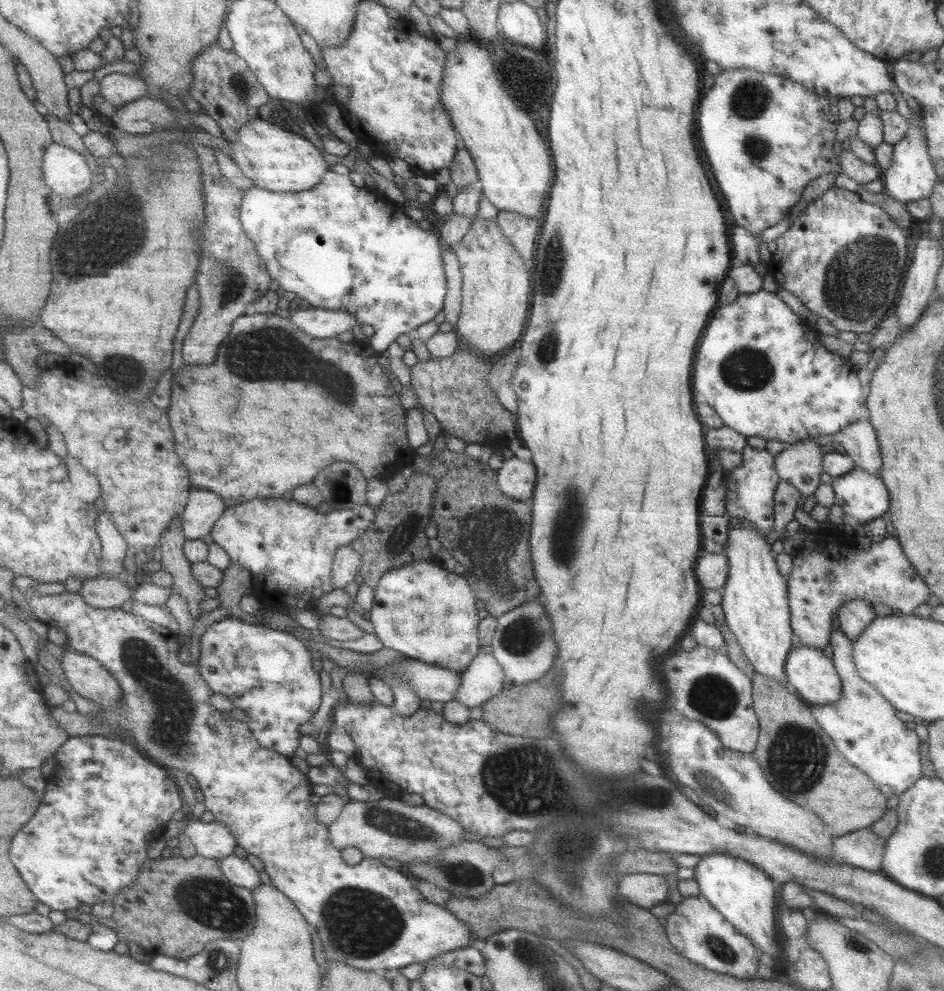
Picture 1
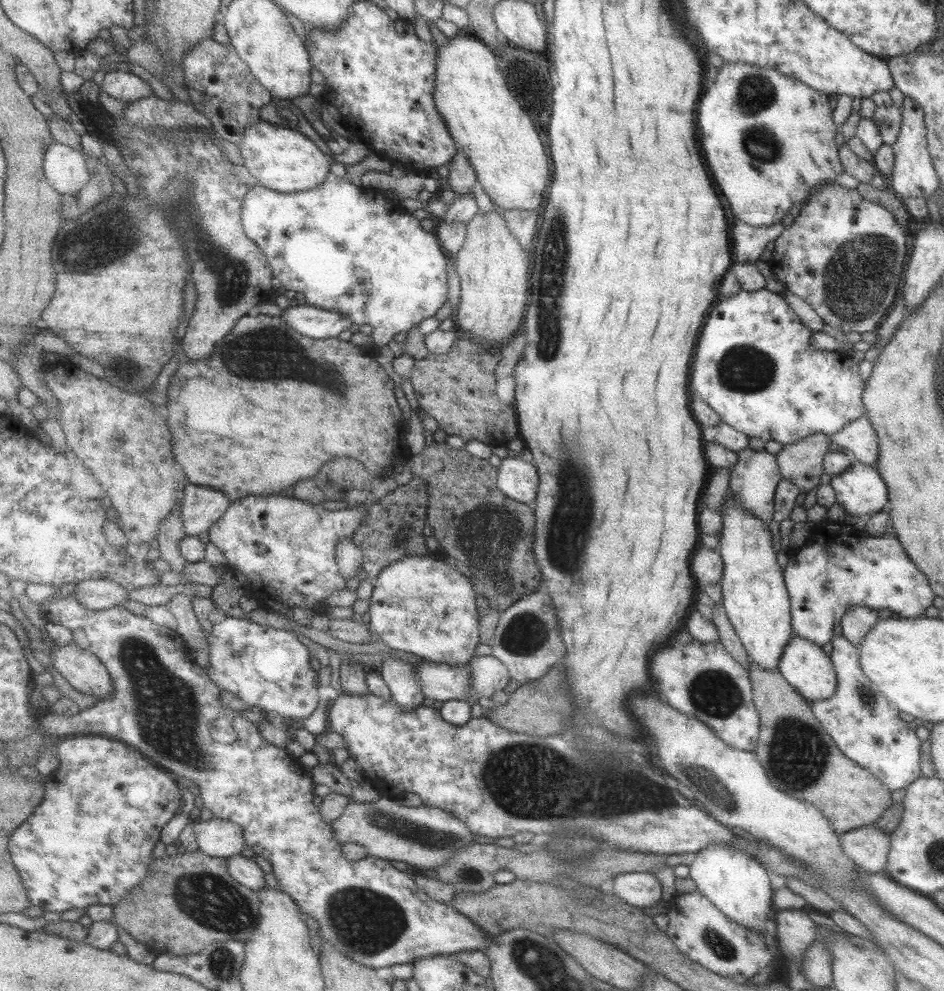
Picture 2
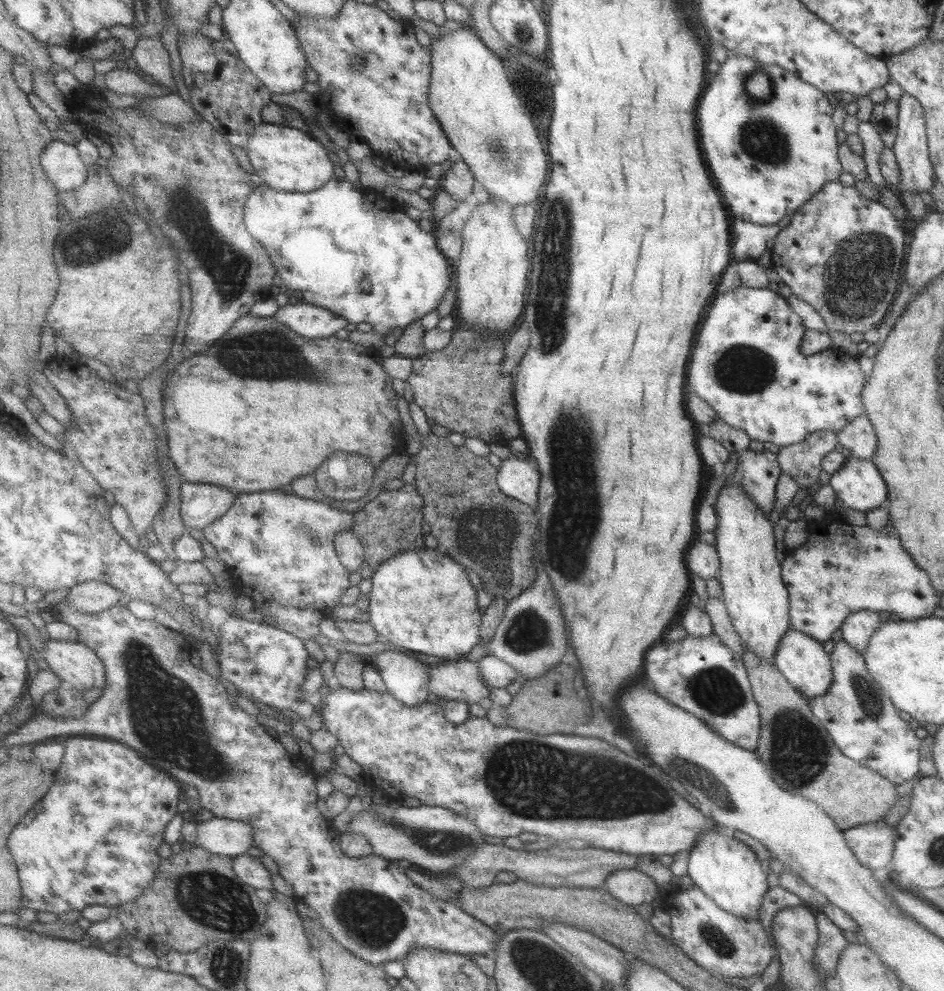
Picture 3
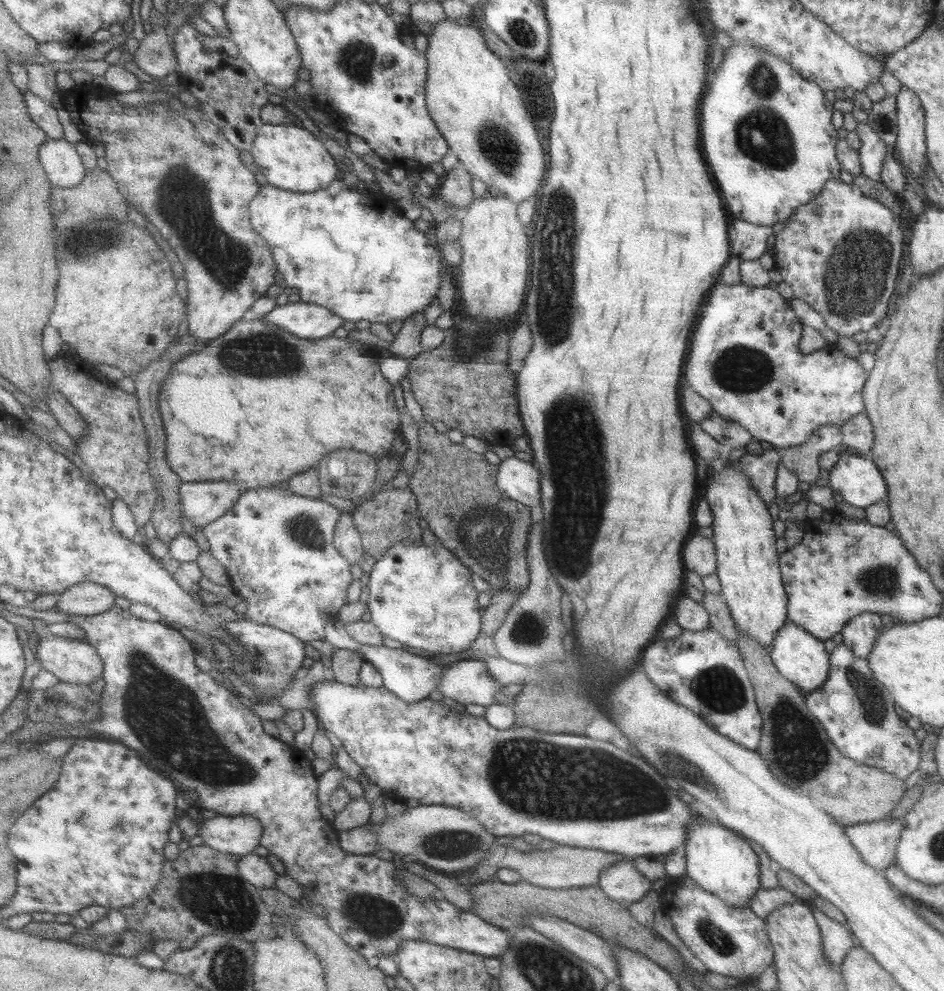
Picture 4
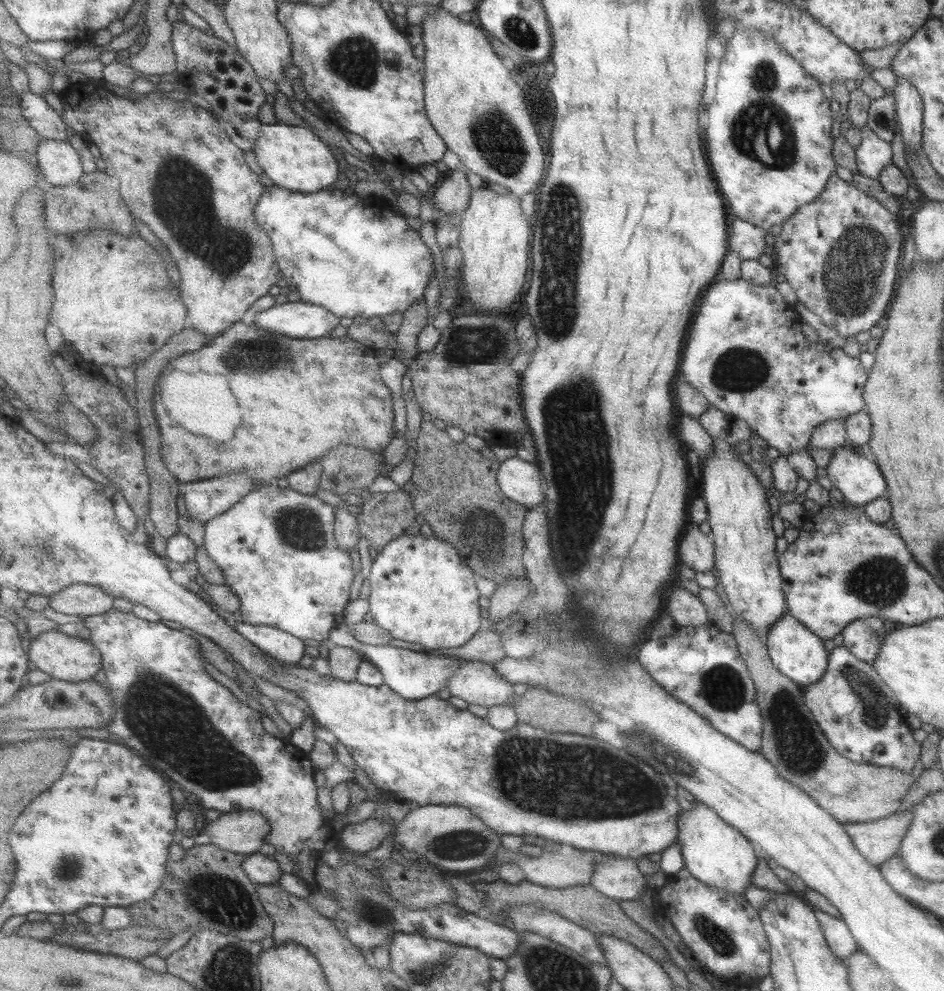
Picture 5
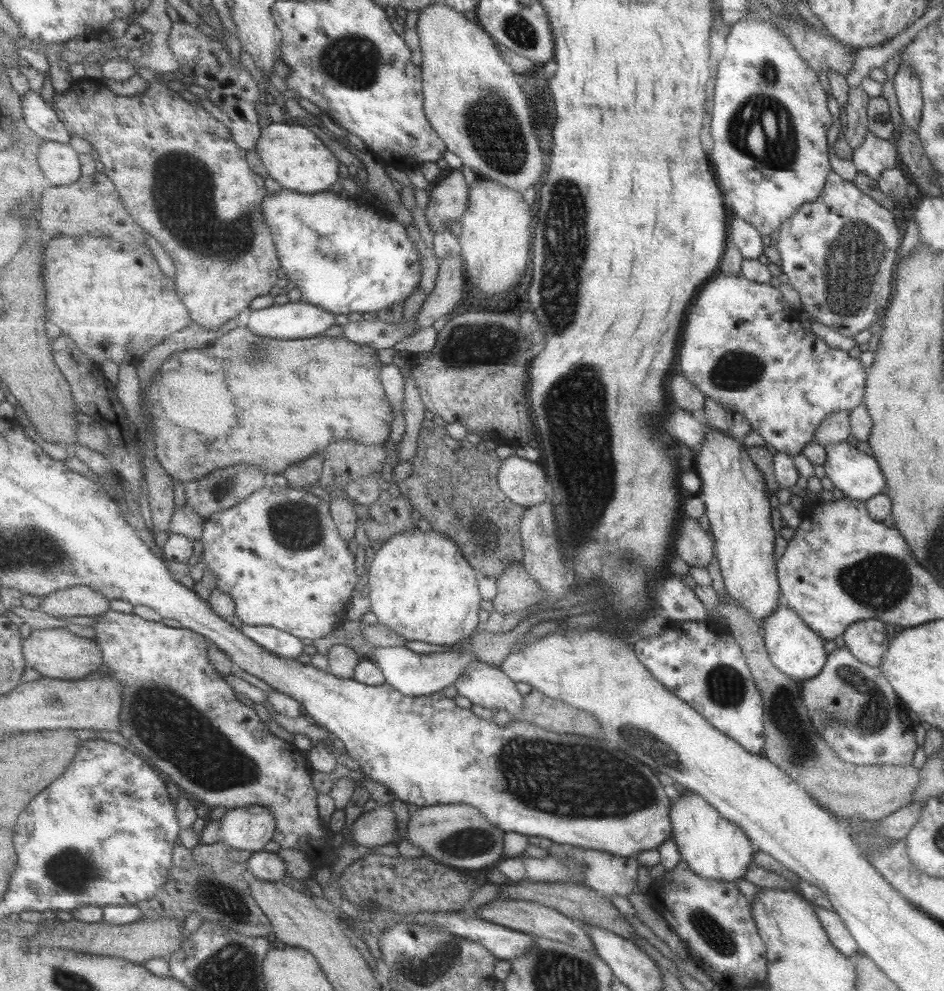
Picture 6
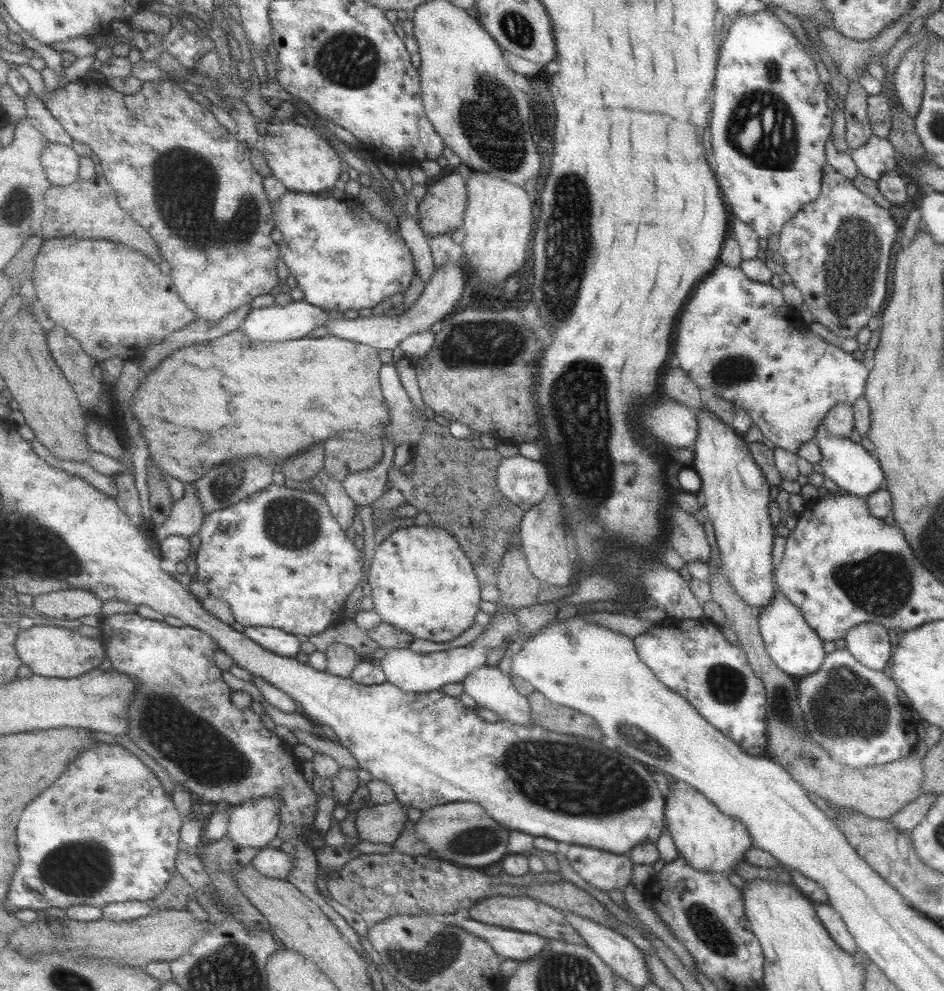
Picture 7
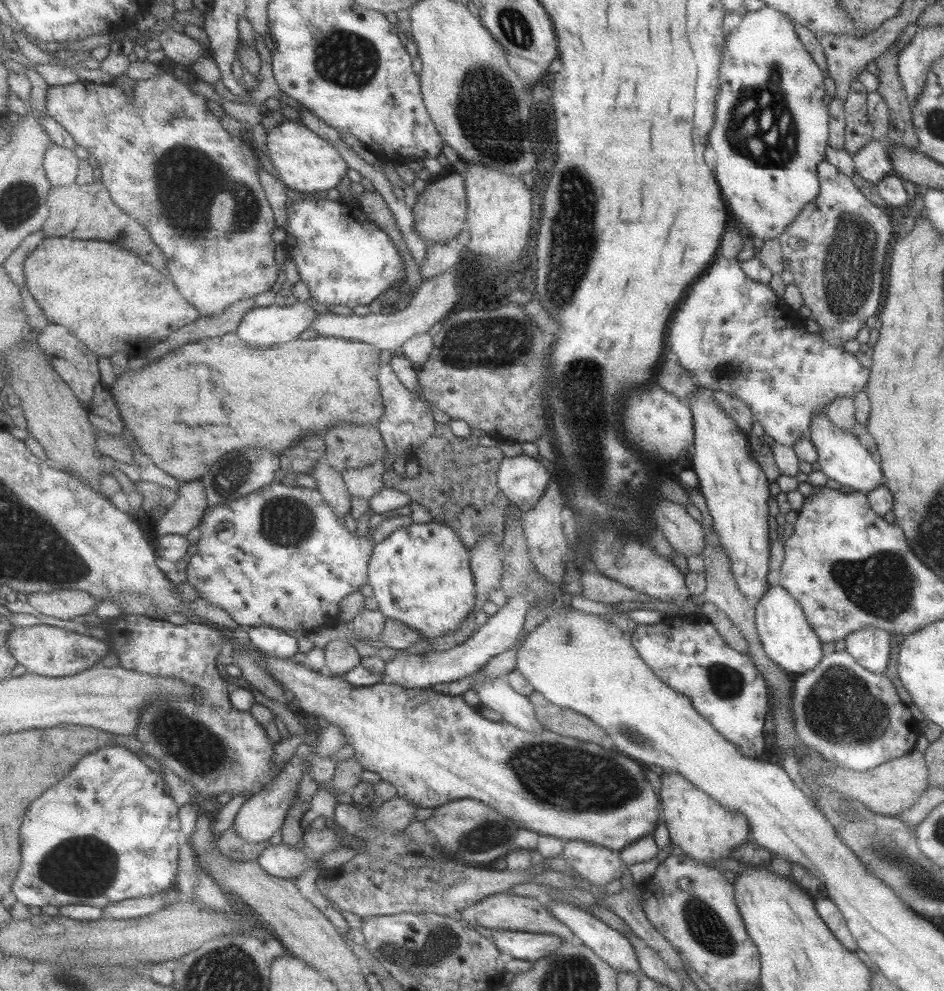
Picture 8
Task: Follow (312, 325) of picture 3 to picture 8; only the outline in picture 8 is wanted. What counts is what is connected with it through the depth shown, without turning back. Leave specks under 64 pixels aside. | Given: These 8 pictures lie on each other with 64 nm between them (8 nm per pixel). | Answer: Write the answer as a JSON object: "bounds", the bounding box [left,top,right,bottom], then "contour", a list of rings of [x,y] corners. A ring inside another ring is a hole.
{"bounds":[236,302,320,347],"contour":[[[303,302],[293,306],[256,307],[242,318],[236,334],[247,346],[273,347],[296,340],[320,314]]]}

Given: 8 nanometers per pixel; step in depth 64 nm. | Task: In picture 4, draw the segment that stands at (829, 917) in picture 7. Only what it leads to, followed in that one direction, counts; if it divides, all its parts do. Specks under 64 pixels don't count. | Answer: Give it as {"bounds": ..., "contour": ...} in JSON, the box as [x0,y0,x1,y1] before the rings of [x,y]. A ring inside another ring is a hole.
{"bounds":[811,907,853,968],"contour":[[[811,907],[811,909],[820,930],[821,946],[826,962],[837,968],[853,948],[851,934],[847,927],[840,925],[836,920],[831,920],[818,908]]]}

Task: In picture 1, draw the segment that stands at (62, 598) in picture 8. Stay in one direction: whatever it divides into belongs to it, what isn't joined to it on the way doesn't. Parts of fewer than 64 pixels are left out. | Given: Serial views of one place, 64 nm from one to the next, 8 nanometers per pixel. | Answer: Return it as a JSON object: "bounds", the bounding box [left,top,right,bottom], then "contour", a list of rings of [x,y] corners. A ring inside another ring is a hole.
{"bounds":[80,577,134,609],"contour":[[[97,577],[84,582],[80,588],[83,598],[95,608],[114,609],[133,600],[134,590],[118,577]]]}

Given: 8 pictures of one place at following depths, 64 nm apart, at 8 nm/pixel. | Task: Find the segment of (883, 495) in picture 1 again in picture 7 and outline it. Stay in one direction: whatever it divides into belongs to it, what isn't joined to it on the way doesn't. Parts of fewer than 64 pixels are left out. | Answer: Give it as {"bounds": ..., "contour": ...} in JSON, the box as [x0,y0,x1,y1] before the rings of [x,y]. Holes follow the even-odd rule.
{"bounds":[814,424,885,496],"contour":[[[821,424],[816,428],[814,440],[819,447],[821,458],[822,475],[832,480],[839,489],[843,489],[849,495],[867,496],[876,490],[885,489],[885,477],[879,461],[871,458],[869,452],[863,449],[859,443],[852,442],[849,437],[832,437],[827,429]]]}

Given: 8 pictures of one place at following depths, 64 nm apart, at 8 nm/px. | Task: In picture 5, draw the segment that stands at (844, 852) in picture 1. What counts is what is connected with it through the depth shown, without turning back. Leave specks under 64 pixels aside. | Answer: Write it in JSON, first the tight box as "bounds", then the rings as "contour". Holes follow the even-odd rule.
{"bounds":[844,811,911,866],"contour":[[[911,811],[895,812],[886,818],[867,823],[844,824],[855,848],[873,865],[878,866],[897,853],[903,835],[911,823]]]}

